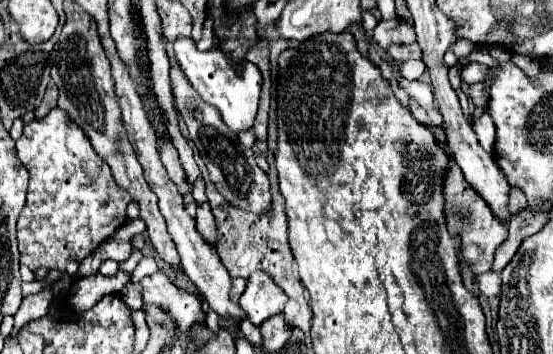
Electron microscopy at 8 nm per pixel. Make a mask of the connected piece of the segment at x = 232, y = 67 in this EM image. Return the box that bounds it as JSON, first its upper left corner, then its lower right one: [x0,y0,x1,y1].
[173,39,263,133]

